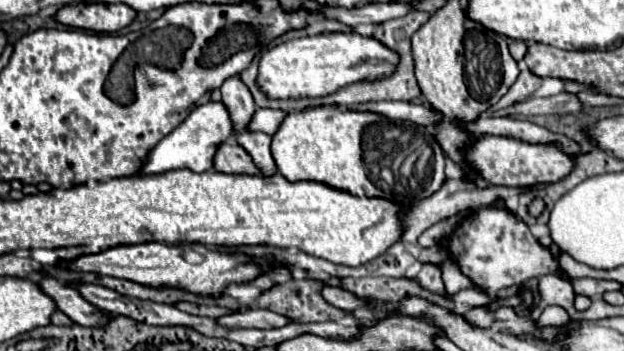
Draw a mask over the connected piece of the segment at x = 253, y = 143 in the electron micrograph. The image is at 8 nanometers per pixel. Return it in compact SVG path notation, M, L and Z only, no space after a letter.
M243 131L239 133L237 137L237 143L253 157L255 165L259 167L259 171L263 175L273 175L273 169L275 169L275 161L271 157L271 135L267 133L249 133L249 131Z

